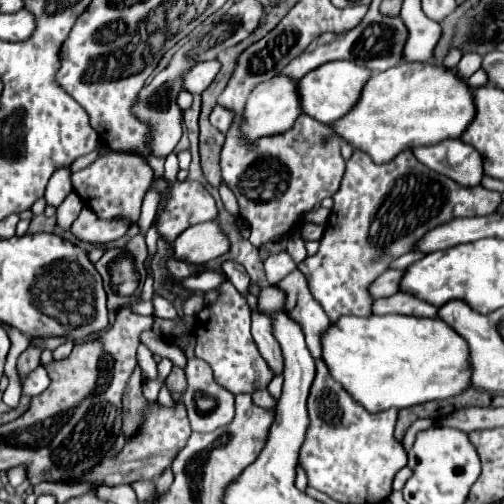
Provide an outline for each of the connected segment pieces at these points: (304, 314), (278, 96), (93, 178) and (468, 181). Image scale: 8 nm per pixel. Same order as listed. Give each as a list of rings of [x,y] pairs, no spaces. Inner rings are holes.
[[[294,270],[276,286],[286,294],[284,312],[302,326],[310,354],[314,358],[320,358],[320,330],[328,328],[330,320],[322,306],[310,294],[304,274],[300,270]]]
[[[274,76],[272,80],[266,80],[252,90],[252,94],[244,106],[244,112],[242,112],[242,126],[240,126],[242,138],[246,142],[256,142],[258,138],[264,138],[264,136],[282,134],[282,132],[292,128],[294,120],[300,114],[302,114],[300,96],[298,96],[298,90],[294,86],[294,80],[284,78],[284,76],[282,78]]]
[[[108,152],[106,156],[96,158],[94,164],[88,168],[72,174],[72,184],[76,194],[90,206],[98,218],[126,218],[134,224],[140,216],[142,198],[152,182],[152,170],[144,158],[136,154],[122,154],[122,152]],[[90,200],[104,200],[104,202],[90,202]]]
[[[446,138],[432,146],[418,146],[412,154],[418,162],[430,166],[430,170],[438,170],[438,174],[446,174],[464,186],[478,186],[484,176],[482,156],[460,138]]]

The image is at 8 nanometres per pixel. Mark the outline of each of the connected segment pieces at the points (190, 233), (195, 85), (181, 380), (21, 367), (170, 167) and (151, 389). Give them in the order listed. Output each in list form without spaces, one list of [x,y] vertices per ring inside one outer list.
[[[202,222],[190,226],[174,240],[174,258],[204,264],[212,258],[222,256],[228,250],[228,238],[222,234],[216,222]]]
[[[210,60],[210,62],[198,62],[196,66],[192,66],[184,76],[182,76],[182,88],[188,90],[190,94],[202,94],[210,82],[214,80],[214,76],[218,74],[220,64],[218,60]]]
[[[174,366],[172,372],[170,372],[170,376],[166,378],[164,384],[166,384],[166,388],[168,388],[170,392],[180,392],[180,390],[184,390],[184,388],[186,388],[186,376],[184,376],[184,370],[178,368],[178,366]]]
[[[30,340],[28,348],[18,358],[18,376],[20,376],[20,380],[24,380],[28,376],[28,372],[32,372],[34,368],[40,366],[40,354],[42,354],[42,348],[32,344],[32,340]]]
[[[170,154],[168,158],[166,158],[166,174],[164,174],[164,178],[168,180],[168,182],[176,182],[176,174],[178,174],[178,158],[174,156],[174,154]]]
[[[161,379],[151,380],[143,383],[142,391],[147,400],[156,401],[163,381]]]

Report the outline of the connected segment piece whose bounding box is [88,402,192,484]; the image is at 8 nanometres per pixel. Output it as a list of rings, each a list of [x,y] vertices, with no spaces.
[[[154,402],[154,406],[150,406],[144,414],[146,422],[142,426],[142,430],[124,444],[122,452],[112,458],[106,456],[90,474],[88,480],[92,482],[104,482],[104,484],[130,484],[134,480],[146,478],[146,480],[154,480],[158,478],[164,468],[168,468],[174,460],[174,456],[186,446],[192,430],[190,430],[190,422],[186,416],[186,408],[182,404],[176,404],[174,408],[164,408],[162,404]]]

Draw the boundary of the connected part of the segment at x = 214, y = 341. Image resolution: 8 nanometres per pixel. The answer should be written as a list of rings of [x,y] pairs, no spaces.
[[[224,278],[216,290],[216,302],[204,306],[194,320],[192,336],[196,336],[196,358],[206,360],[214,370],[214,380],[232,394],[252,394],[256,390],[268,388],[274,372],[268,368],[264,358],[260,358],[260,352],[252,340],[250,306],[246,298],[228,282],[228,278]]]

